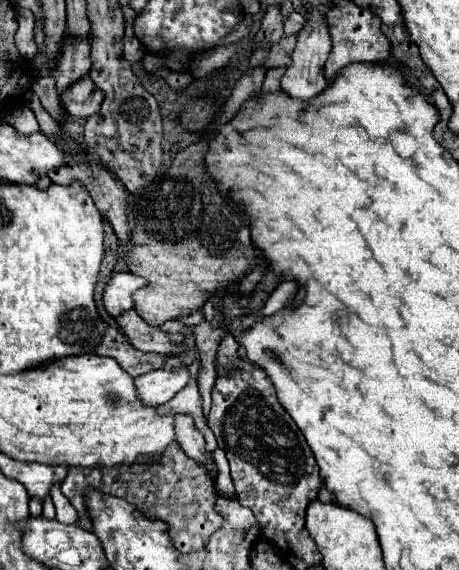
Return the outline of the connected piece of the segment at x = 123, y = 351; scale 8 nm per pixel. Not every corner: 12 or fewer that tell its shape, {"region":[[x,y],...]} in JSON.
{"region":[[107,328],[97,354],[115,358],[133,378],[161,368],[163,354],[133,348]]}

